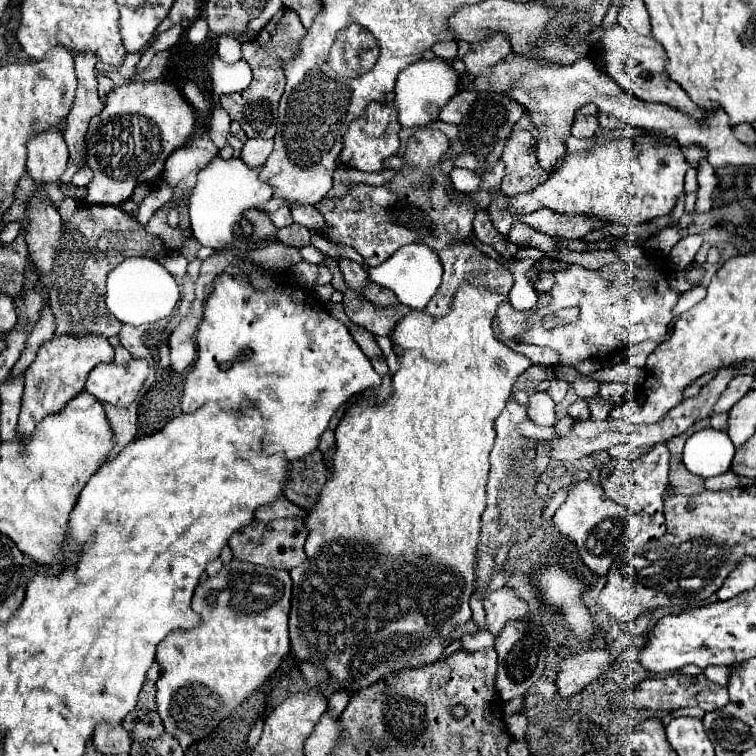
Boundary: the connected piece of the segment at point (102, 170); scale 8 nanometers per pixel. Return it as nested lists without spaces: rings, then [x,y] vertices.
[[[131,80],[119,88],[115,88],[105,102],[101,114],[97,114],[87,130],[87,166],[95,172],[95,178],[87,186],[87,202],[89,204],[115,204],[119,206],[127,198],[131,198],[133,190],[145,182],[155,180],[163,172],[163,164],[171,152],[185,146],[195,128],[195,110],[193,106],[179,94],[173,84],[167,82],[145,82]]]

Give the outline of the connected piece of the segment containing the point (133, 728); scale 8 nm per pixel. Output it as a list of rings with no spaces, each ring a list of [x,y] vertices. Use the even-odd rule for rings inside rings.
[[[145,680],[135,710],[123,720],[123,728],[135,742],[149,742],[163,734],[163,724],[155,704],[155,682]]]

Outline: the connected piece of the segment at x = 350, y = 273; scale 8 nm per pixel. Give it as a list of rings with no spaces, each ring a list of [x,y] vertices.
[[[339,258],[339,270],[343,272],[347,286],[351,286],[351,290],[355,290],[355,292],[363,292],[365,286],[371,284],[367,270],[349,258]]]

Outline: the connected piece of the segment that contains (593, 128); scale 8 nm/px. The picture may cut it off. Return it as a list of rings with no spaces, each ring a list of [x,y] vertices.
[[[597,116],[579,118],[579,120],[575,120],[573,126],[571,126],[571,134],[573,134],[575,138],[593,138],[597,130],[599,130]]]

